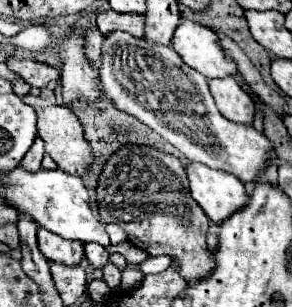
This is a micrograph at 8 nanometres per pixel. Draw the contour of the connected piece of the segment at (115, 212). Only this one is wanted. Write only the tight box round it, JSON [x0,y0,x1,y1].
[97,143,215,283]

